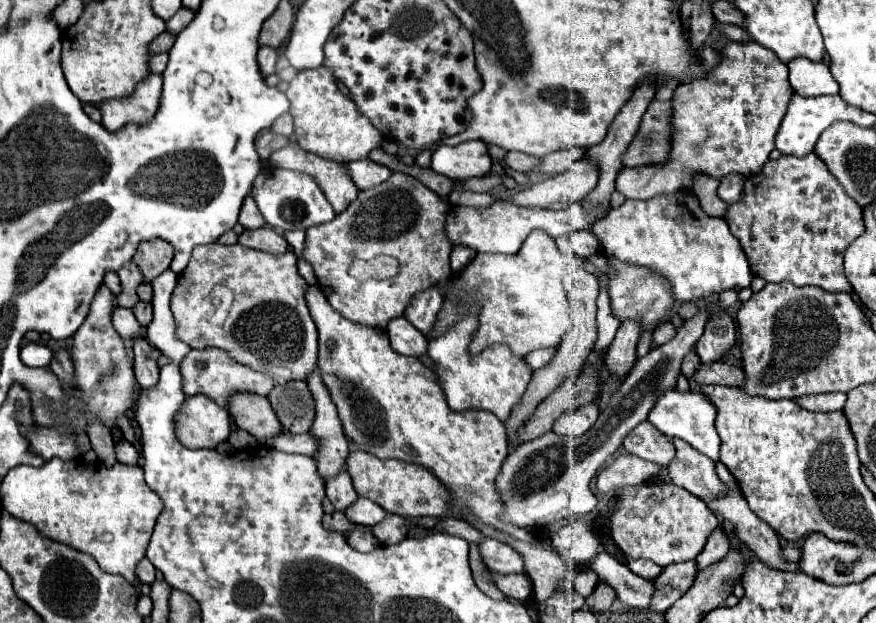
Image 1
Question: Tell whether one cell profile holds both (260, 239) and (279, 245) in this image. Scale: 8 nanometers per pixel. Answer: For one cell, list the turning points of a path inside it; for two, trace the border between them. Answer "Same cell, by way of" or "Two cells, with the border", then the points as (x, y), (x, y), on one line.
Same cell, by way of (270, 241)

